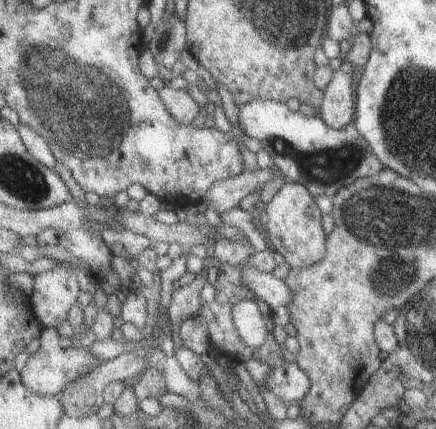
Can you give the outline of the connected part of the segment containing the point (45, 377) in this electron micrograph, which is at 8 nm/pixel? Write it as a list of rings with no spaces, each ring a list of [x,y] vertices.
[[[49,327],[45,330],[45,335],[40,337],[40,347],[35,353],[29,354],[26,361],[24,366],[20,367],[22,382],[34,392],[52,396],[60,394],[74,379],[106,362],[86,347],[62,346],[56,327]]]

